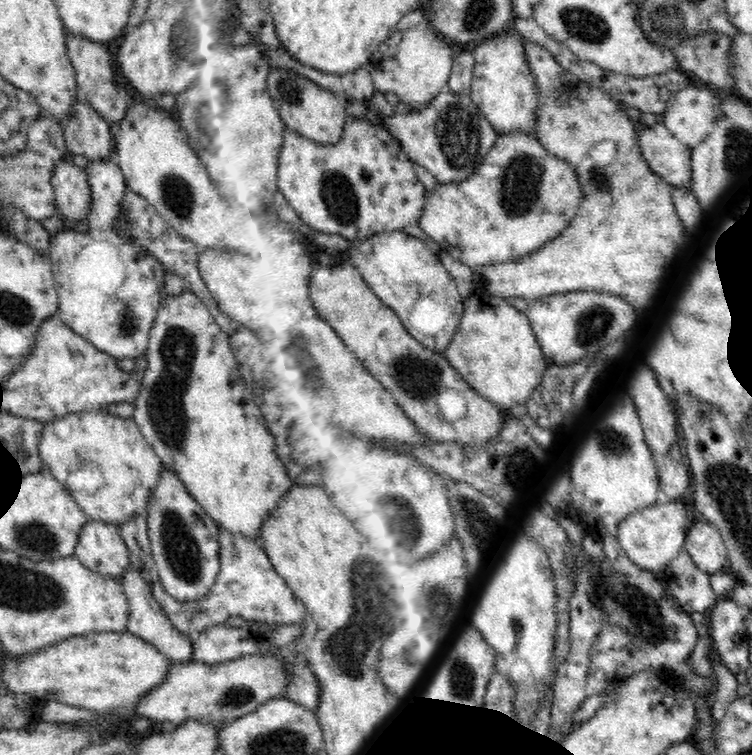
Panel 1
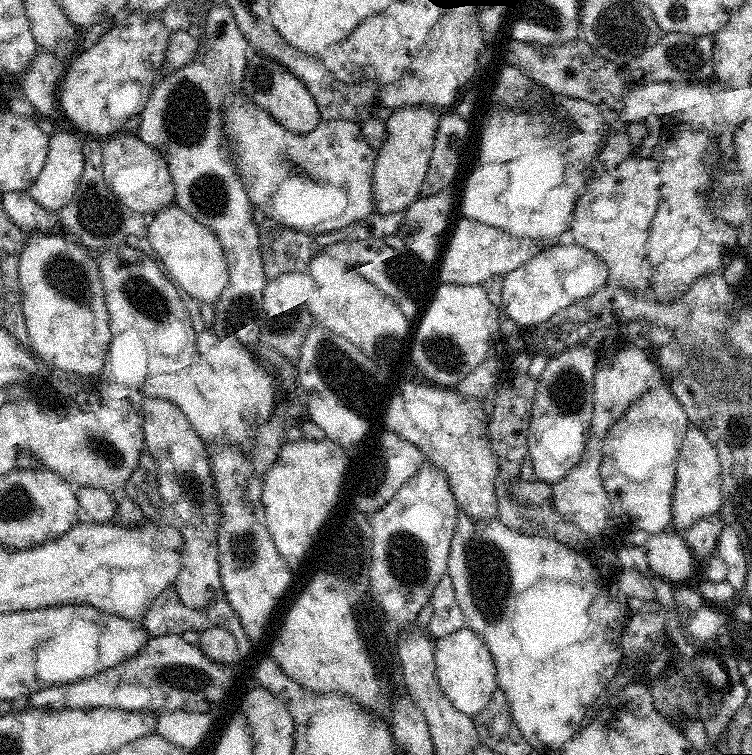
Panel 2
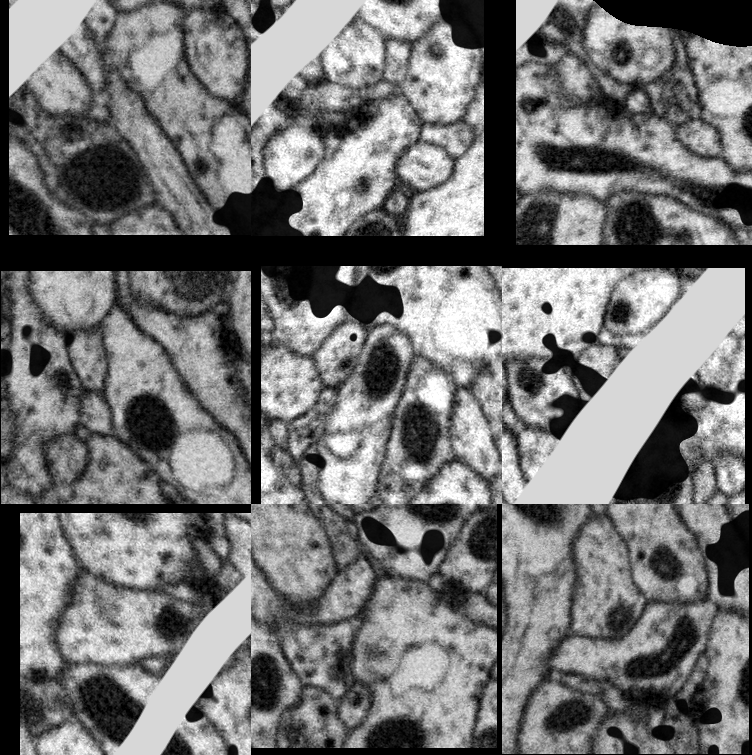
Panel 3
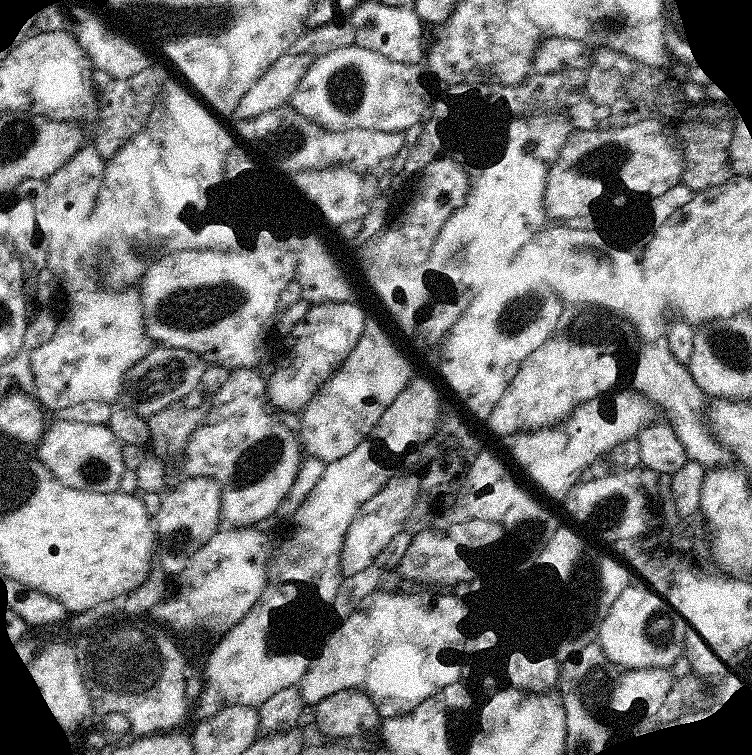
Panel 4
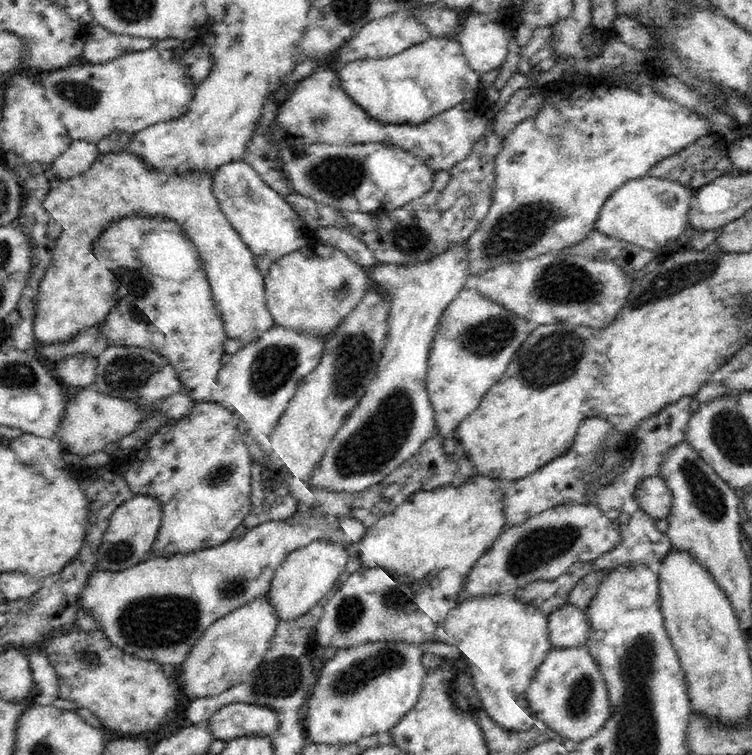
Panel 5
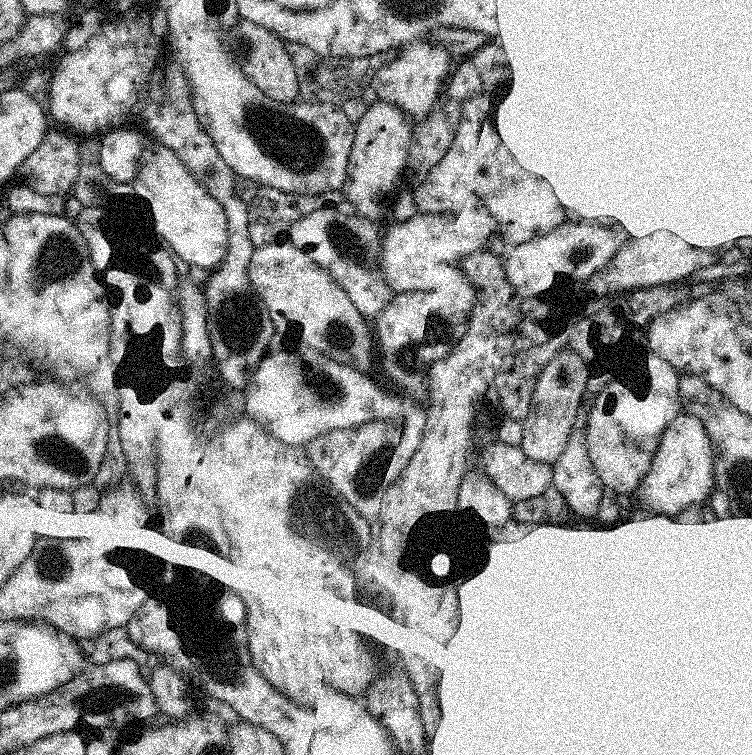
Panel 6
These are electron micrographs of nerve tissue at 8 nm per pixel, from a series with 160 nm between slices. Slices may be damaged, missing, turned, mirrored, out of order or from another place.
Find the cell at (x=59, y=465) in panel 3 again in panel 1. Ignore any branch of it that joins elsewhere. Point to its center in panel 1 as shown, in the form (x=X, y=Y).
(x=72, y=188)

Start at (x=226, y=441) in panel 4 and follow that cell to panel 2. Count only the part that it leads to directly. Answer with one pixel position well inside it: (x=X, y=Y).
(x=336, y=154)

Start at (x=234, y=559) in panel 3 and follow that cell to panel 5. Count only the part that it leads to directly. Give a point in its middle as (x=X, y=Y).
(x=309, y=574)

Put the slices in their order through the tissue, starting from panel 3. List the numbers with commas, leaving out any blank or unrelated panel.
3, 4, 1, 5, 2, 6

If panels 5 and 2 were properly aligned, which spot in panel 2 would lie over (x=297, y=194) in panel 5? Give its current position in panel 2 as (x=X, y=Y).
(x=560, y=335)

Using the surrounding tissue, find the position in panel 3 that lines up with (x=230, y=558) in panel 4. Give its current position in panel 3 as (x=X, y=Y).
(x=240, y=404)

